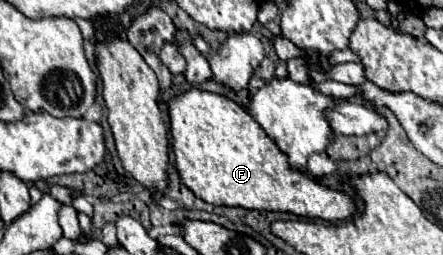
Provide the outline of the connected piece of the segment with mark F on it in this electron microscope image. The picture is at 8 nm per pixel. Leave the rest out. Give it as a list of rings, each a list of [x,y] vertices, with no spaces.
[[[186,90],[168,102],[170,112],[170,132],[174,138],[174,158],[176,170],[182,184],[212,206],[240,206],[246,210],[260,212],[290,212],[302,218],[320,218],[320,220],[344,220],[354,212],[352,200],[338,190],[328,190],[312,178],[306,178],[298,170],[290,170],[288,158],[276,148],[276,144],[264,134],[264,130],[252,120],[252,116],[238,106],[236,102],[204,92],[204,90]]]

